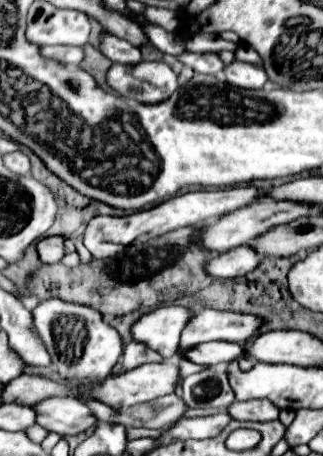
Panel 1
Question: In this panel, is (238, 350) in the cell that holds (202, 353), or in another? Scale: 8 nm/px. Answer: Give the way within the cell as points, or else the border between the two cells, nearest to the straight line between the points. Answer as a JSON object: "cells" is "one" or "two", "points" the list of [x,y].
{"cells":"one","points":[[220,352]]}

